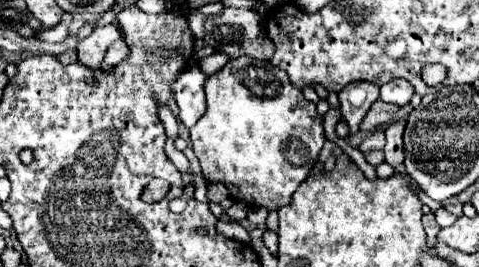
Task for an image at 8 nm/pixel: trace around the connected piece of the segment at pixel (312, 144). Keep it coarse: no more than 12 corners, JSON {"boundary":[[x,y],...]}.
{"boundary":[[229,60],[189,130],[209,182],[279,210],[323,118],[287,74]]}

